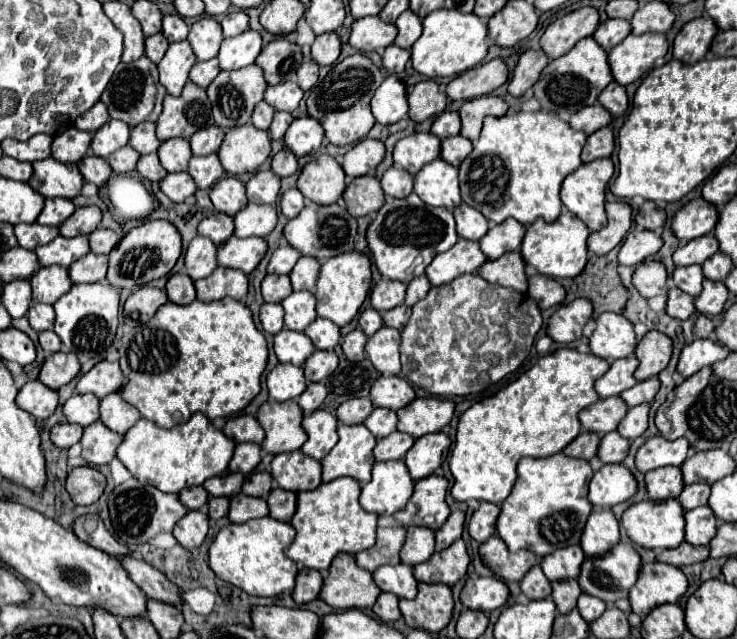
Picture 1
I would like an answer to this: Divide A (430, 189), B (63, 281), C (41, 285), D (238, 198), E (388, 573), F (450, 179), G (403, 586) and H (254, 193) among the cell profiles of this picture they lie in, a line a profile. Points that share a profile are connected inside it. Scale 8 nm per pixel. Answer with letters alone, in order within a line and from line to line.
A F
B C
D
E G
H

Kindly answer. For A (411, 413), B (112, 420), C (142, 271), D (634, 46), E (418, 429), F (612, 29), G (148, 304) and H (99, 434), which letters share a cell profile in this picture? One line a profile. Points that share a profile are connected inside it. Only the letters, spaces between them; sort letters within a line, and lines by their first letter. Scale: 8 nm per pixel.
A E
B
C
D
F
G
H

